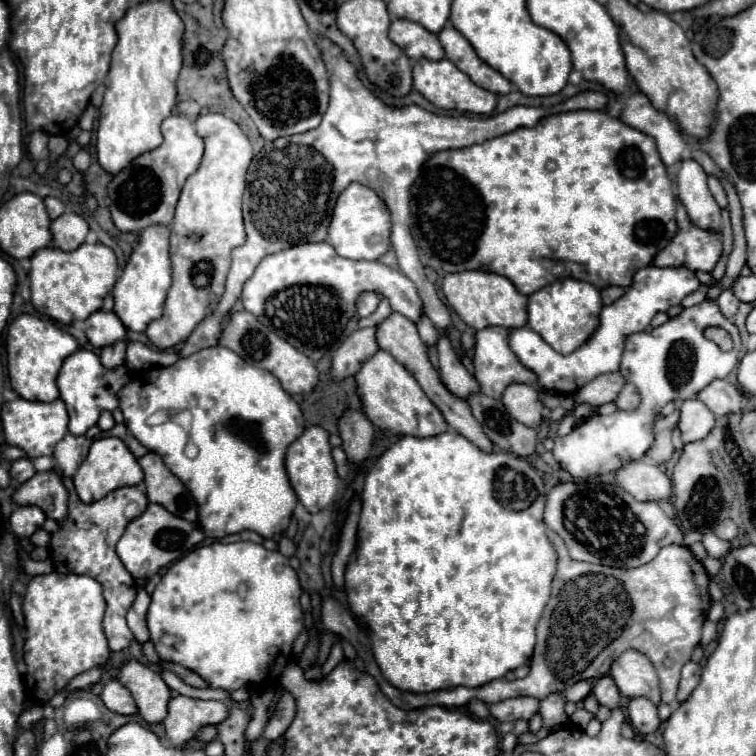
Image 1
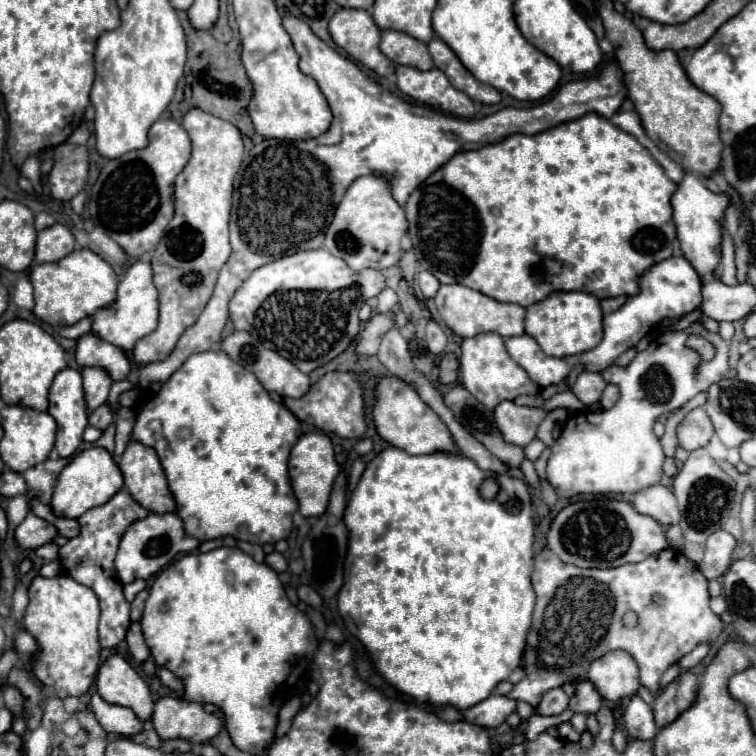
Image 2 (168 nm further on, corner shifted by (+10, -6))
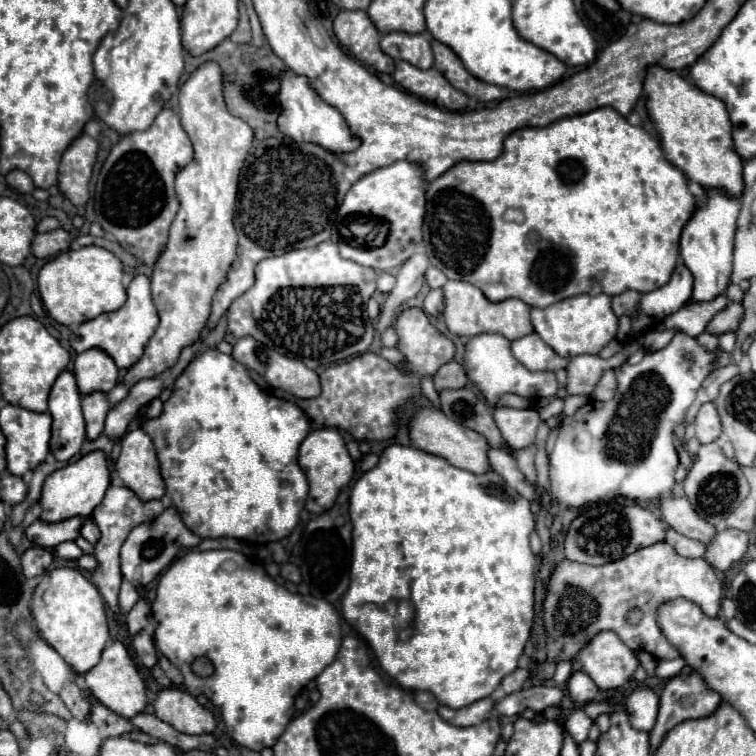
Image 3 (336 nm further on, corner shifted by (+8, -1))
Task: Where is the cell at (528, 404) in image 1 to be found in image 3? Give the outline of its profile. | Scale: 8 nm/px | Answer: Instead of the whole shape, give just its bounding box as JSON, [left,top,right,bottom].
[494,407,540,449]

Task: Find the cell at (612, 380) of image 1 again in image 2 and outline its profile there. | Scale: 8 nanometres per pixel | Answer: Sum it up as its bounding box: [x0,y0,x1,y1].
[572,372,606,406]

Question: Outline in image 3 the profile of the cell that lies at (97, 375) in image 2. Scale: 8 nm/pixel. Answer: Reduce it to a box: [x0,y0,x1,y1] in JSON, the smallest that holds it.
[82,391,110,439]

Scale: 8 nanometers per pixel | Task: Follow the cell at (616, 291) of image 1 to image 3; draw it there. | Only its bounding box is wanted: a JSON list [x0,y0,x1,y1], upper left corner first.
[612,291,640,315]

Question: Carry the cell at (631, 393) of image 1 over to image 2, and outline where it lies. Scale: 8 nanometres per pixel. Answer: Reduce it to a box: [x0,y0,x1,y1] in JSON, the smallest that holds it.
[600,384,620,408]

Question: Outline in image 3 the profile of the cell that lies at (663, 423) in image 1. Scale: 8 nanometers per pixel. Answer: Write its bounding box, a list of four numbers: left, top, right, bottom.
[684,363,738,425]

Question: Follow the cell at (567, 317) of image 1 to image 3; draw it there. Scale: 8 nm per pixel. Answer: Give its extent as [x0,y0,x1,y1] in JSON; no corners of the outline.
[530,293,618,357]

